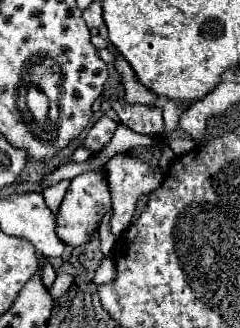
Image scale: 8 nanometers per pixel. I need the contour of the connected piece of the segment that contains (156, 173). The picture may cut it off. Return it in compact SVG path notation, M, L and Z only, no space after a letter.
M117 155L107 163L109 181L113 185L113 215L111 233L121 235L129 229L135 205L143 193L153 193L163 183L161 169L153 169L143 159L133 159L129 155Z

